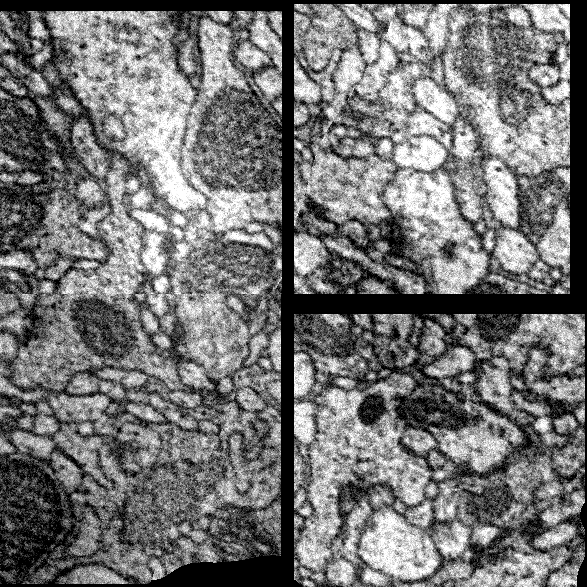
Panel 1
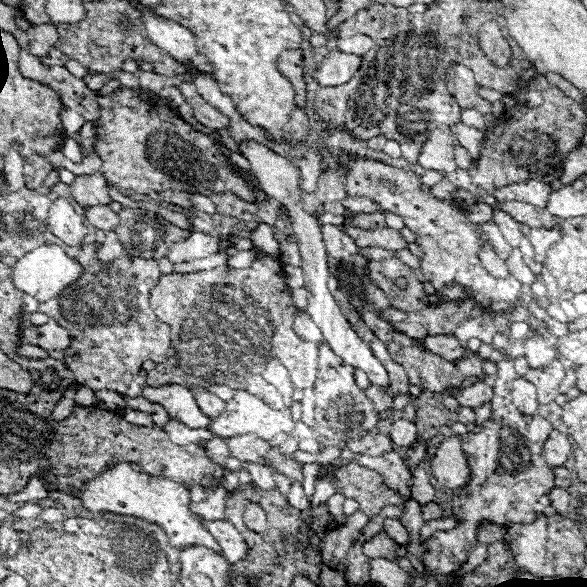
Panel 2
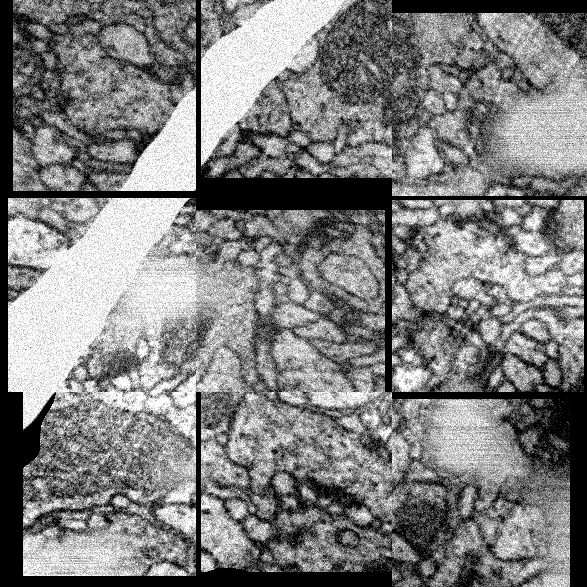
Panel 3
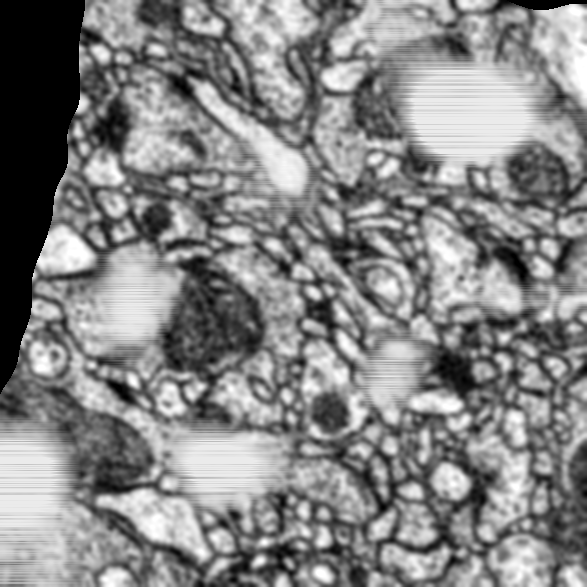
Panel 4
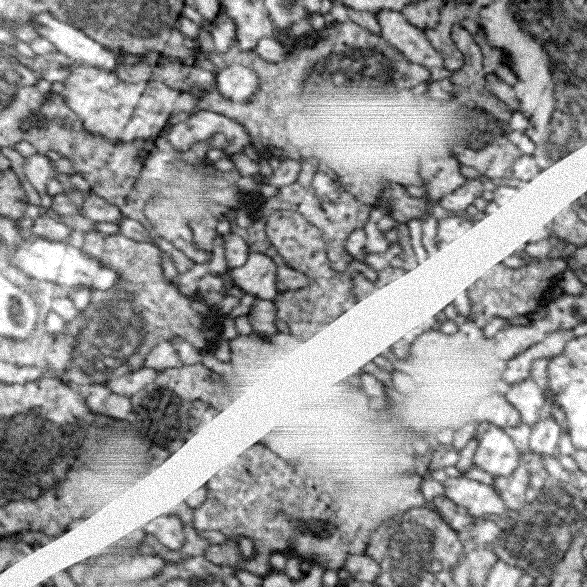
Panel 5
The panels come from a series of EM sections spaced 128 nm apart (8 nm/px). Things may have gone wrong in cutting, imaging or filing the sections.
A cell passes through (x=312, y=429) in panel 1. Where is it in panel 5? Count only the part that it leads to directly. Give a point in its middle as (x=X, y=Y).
(x=483, y=501)

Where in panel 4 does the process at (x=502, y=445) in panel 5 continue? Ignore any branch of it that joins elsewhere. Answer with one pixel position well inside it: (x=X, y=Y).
(x=515, y=431)

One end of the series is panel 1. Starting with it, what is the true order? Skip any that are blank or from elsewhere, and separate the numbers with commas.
1, 2, 4, 3, 5

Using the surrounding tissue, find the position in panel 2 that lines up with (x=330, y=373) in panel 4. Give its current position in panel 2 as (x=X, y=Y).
(x=340, y=373)

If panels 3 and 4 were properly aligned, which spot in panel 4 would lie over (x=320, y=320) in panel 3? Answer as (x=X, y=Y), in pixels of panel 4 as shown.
(x=342, y=324)

